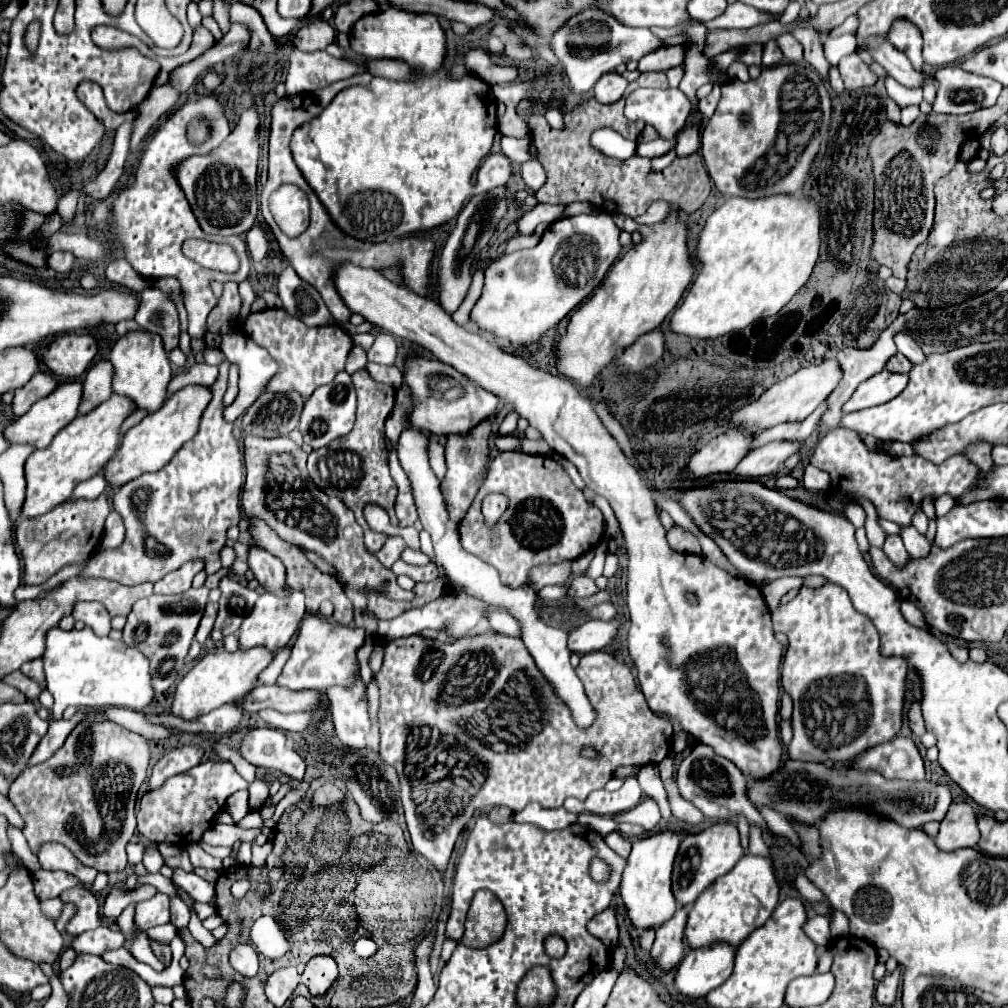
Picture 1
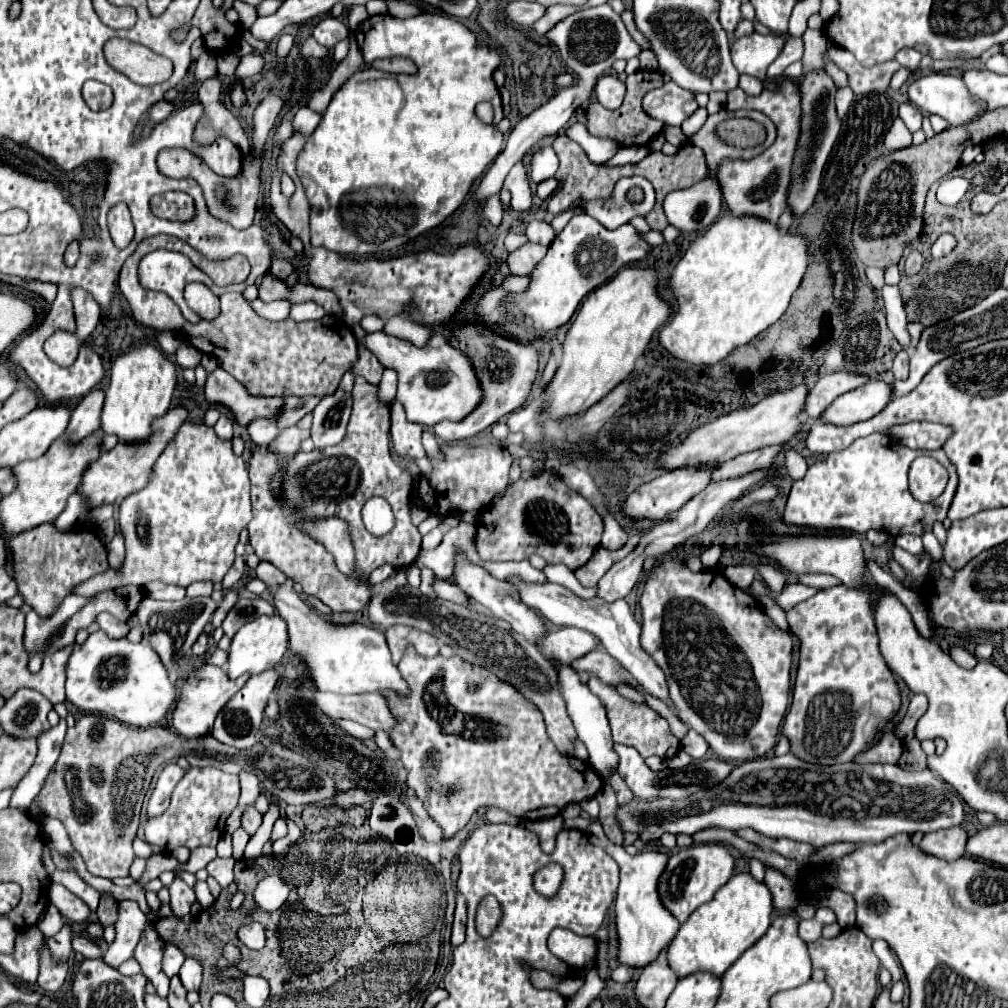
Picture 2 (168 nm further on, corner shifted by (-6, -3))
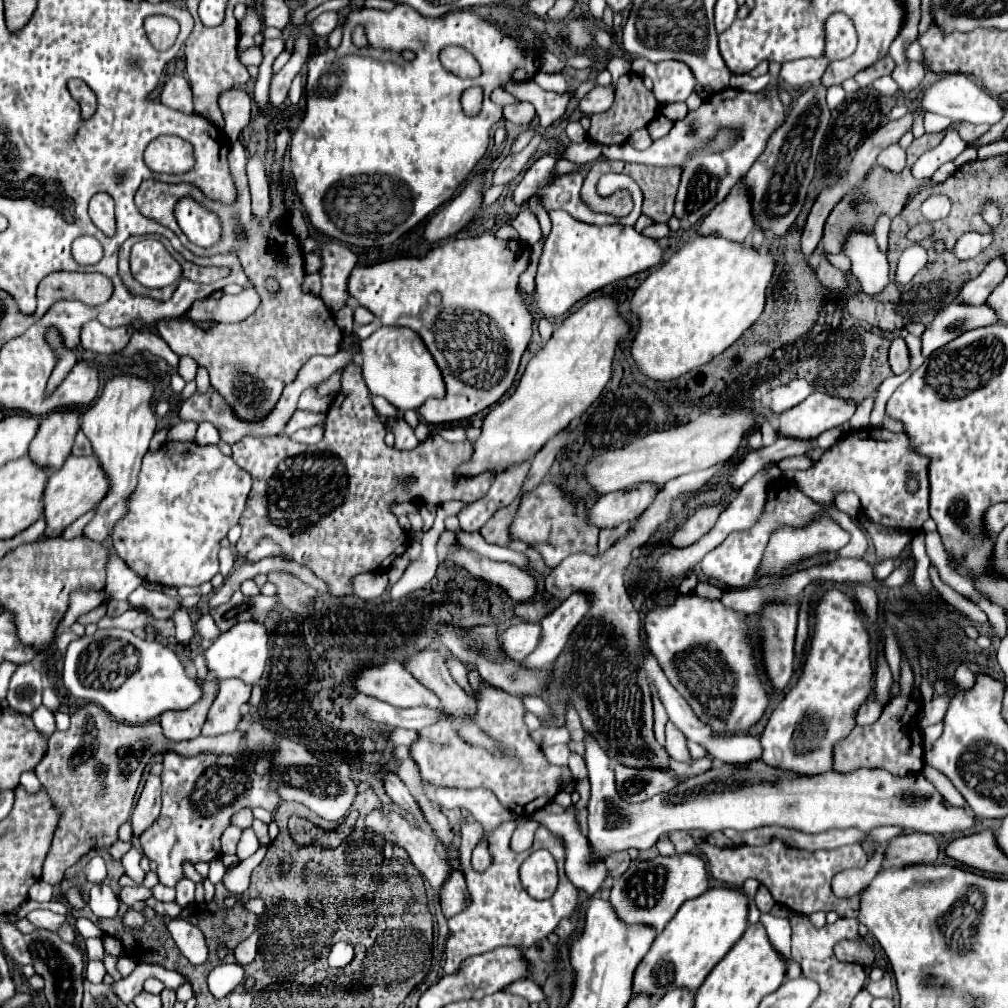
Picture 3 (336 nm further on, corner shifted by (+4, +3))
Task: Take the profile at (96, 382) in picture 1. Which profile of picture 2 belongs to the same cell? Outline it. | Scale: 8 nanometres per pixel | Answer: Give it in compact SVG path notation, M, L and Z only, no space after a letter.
M92 389L74 407L70 425L66 429L66 437L76 443L84 439L86 435L98 431L100 429L100 407L104 407L104 389Z

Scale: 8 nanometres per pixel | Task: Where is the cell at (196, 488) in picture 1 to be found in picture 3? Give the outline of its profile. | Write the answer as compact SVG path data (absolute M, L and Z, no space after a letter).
M164 443L158 451L146 453L138 487L128 499L128 515L114 525L112 545L126 565L154 585L196 587L210 581L218 573L220 539L234 527L244 511L250 493L250 473L240 469L232 457L224 455L216 445L200 447L196 443Z

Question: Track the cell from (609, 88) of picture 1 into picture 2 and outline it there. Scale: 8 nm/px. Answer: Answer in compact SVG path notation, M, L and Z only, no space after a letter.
M604 75L598 79L596 85L596 99L606 107L606 109L618 109L624 101L626 95L626 85L614 77L614 75Z

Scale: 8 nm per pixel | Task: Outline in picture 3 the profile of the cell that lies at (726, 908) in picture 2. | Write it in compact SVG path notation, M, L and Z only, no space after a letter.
M714 887L702 897L686 901L682 909L670 919L670 925L656 935L650 951L640 961L632 995L644 993L652 1001L664 997L670 989L690 989L696 991L714 965L732 949L732 945L742 937L748 925L748 899L740 889Z

